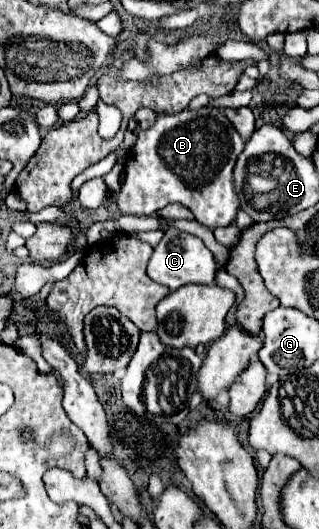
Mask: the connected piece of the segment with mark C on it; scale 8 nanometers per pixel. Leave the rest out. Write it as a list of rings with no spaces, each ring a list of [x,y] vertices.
[[[167,229],[161,243],[155,247],[149,265],[147,265],[147,275],[171,291],[189,285],[189,283],[199,283],[199,285],[211,285],[215,281],[215,261],[211,251],[205,247],[205,243],[179,229]]]

